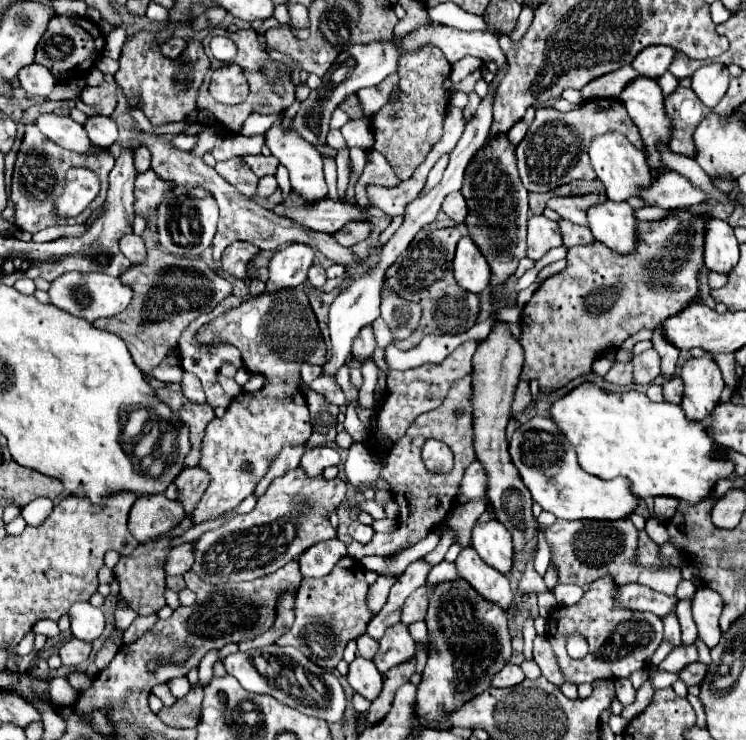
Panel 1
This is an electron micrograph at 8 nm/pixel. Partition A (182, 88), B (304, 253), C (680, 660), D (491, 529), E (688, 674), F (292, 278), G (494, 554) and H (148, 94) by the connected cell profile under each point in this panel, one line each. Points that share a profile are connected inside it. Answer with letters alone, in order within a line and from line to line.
A H
B F
C
D G
E

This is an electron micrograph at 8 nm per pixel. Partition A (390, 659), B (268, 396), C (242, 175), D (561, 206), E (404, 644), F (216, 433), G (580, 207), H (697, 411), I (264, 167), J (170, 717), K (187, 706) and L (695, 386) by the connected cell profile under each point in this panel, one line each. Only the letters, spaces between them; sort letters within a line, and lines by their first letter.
A E
B F
C
D G
H L
I
J K

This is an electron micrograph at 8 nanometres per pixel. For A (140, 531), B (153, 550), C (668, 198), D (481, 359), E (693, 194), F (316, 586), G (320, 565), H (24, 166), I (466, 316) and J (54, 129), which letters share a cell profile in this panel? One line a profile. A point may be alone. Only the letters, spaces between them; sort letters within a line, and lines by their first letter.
A
B
C E
D
F
G
H
I
J

